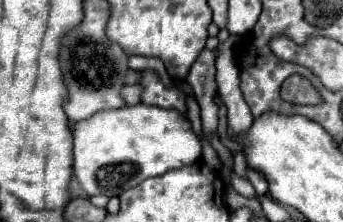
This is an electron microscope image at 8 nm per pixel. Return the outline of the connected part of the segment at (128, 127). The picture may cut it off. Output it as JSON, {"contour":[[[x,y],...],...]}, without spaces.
{"contour":[[[145,103],[99,111],[91,119],[75,123],[73,141],[73,171],[87,195],[119,195],[149,177],[201,159],[201,141],[185,113],[177,109],[163,111]]]}

